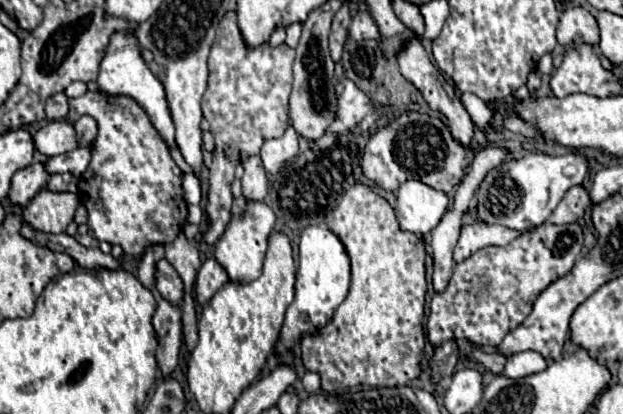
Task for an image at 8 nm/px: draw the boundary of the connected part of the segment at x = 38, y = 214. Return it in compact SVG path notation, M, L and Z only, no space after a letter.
M41 188L41 192L23 208L23 220L29 222L35 230L61 234L67 224L75 216L77 196L71 192L49 192Z

